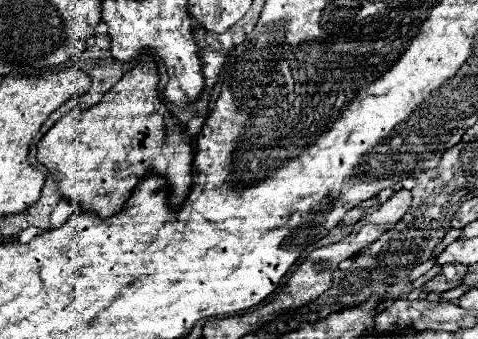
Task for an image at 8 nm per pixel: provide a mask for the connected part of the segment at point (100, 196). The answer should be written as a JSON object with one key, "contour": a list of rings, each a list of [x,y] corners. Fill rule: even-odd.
{"contour":[[[143,56],[141,62],[139,62],[133,70],[129,70],[129,72],[127,72],[127,74],[125,74],[125,76],[123,76],[123,78],[121,78],[121,80],[119,80],[105,96],[103,96],[103,100],[101,100],[99,104],[91,106],[91,108],[85,110],[85,112],[71,110],[69,114],[65,114],[63,118],[59,118],[59,120],[53,124],[53,128],[39,140],[39,144],[37,144],[37,160],[39,160],[39,162],[55,176],[55,180],[57,180],[57,178],[63,180],[63,184],[57,182],[57,190],[59,190],[59,194],[61,194],[63,198],[75,202],[75,204],[77,204],[81,210],[85,210],[85,212],[97,214],[99,218],[103,218],[103,214],[105,214],[105,218],[109,218],[111,214],[115,214],[117,210],[123,208],[123,204],[129,200],[133,188],[135,188],[141,180],[145,180],[145,176],[147,176],[149,172],[157,172],[161,178],[169,180],[169,204],[171,204],[171,208],[181,208],[181,204],[183,204],[185,198],[189,196],[189,188],[191,188],[191,164],[193,164],[193,152],[195,152],[195,150],[193,150],[193,144],[185,138],[185,132],[183,132],[183,128],[177,124],[177,120],[173,120],[173,118],[169,116],[169,110],[167,110],[165,102],[163,102],[161,96],[159,96],[157,82],[159,82],[157,66],[153,64],[153,60],[151,60],[149,56]]]}

